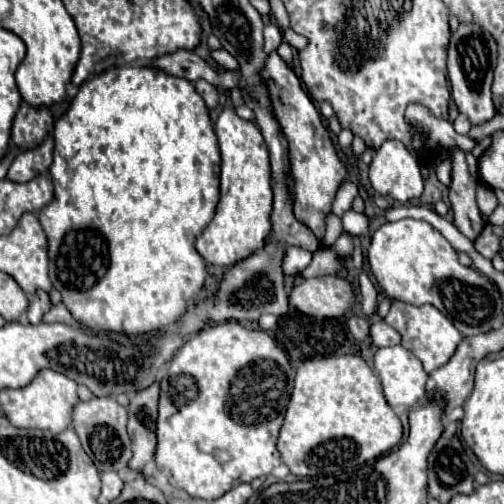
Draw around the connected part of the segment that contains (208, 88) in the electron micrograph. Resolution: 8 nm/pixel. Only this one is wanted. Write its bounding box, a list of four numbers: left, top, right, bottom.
[195,79,219,109]

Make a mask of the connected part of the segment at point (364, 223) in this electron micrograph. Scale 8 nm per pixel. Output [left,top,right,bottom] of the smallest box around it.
[343,211,369,235]

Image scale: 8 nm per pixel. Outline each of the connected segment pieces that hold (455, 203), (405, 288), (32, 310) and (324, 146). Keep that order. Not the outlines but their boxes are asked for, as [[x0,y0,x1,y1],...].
[[449,147,485,241],[367,219,503,337],[27,291,51,325],[263,51,347,239]]

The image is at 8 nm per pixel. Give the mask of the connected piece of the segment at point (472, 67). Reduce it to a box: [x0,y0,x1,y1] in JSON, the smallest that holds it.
[447,23,497,125]

